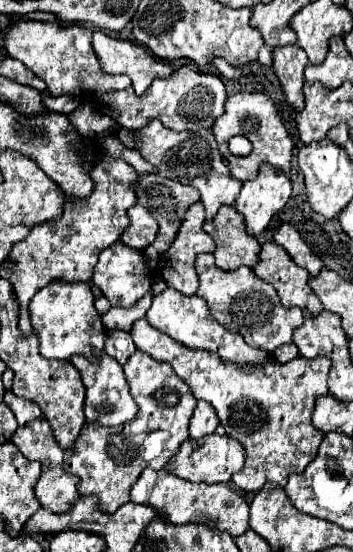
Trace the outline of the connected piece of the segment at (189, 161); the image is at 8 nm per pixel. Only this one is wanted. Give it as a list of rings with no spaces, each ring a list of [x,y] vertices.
[[[150,121],[138,133],[138,151],[148,163],[158,167],[158,171],[180,179],[186,185],[194,185],[200,191],[202,203],[206,207],[206,221],[212,221],[222,205],[234,205],[242,183],[230,177],[230,171],[222,163],[218,145],[210,129],[176,133],[166,129],[160,121]]]

